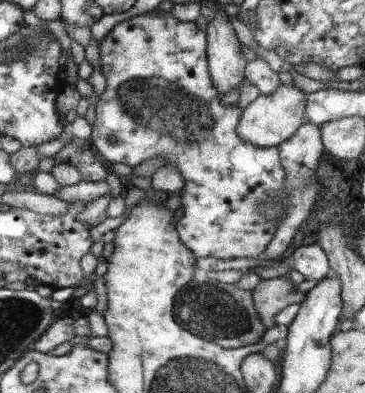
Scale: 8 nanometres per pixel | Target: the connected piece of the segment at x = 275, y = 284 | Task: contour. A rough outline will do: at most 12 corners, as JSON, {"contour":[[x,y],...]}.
{"contour":[[291,279],[260,280],[250,292],[263,326],[275,314],[299,305],[305,293],[293,292]]}

